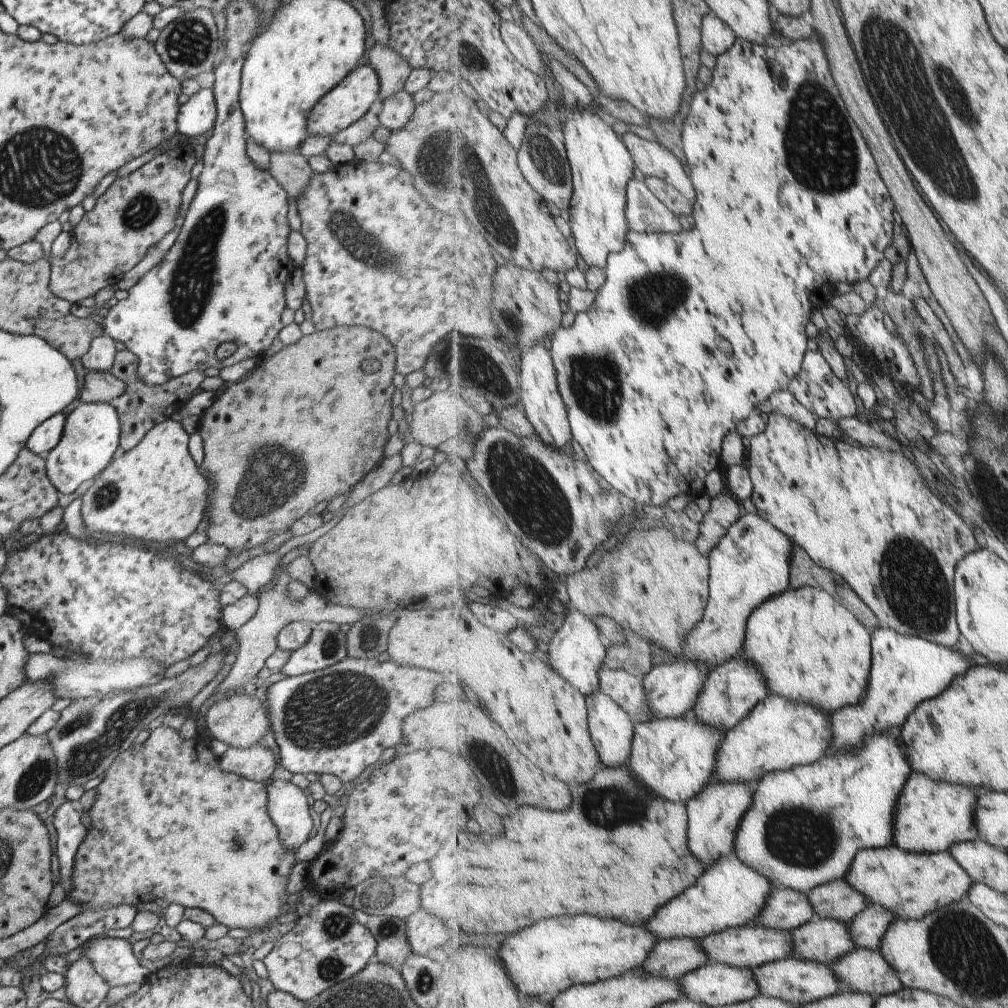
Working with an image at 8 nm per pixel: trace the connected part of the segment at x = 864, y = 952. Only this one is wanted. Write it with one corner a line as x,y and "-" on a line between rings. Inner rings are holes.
855,948
849,954
841,957
833,964
833,970
837,972
843,990
870,994
873,998
881,998
883,995
898,993
904,988
896,970
886,962
884,954
871,949

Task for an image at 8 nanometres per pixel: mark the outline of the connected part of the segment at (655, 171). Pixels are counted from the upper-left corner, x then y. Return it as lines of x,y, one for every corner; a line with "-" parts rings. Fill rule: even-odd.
625,133
622,141
634,155
636,167
646,177
657,177
671,183
689,200
689,205
697,200
693,178
689,178
683,163
673,152
665,148
658,140
651,141
634,133

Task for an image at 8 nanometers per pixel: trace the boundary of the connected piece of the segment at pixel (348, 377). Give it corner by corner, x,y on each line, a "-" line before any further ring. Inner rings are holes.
361,325
334,326
302,336
295,344
283,347
271,358
257,367
251,376
233,386
243,386
243,390
225,390
225,394
215,394
213,404
199,416
196,432
202,440
203,459
201,474
205,473
213,480
215,490
211,496
211,525
206,532
209,542
223,545
229,552
239,552
263,544
275,534
281,534
290,527
289,524
307,514
313,506
321,501
329,501
338,494
348,492
356,482
361,480
385,458
384,446
390,435
387,433
387,422
391,419
391,395
394,387
391,378
394,372
394,348
391,343
376,330

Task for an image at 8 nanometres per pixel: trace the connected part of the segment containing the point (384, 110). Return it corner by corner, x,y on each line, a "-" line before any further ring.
404,88
394,92
375,105
379,125
390,132
399,127
403,128
405,121
410,119
415,105
411,95

